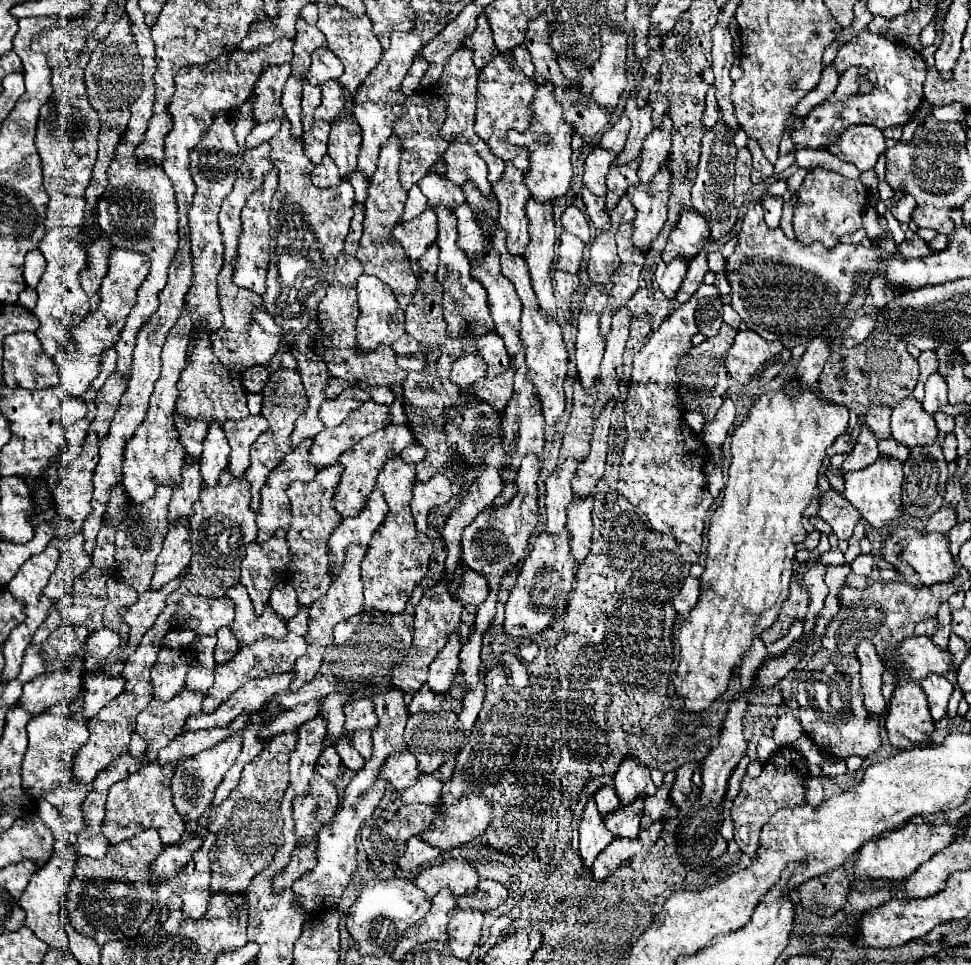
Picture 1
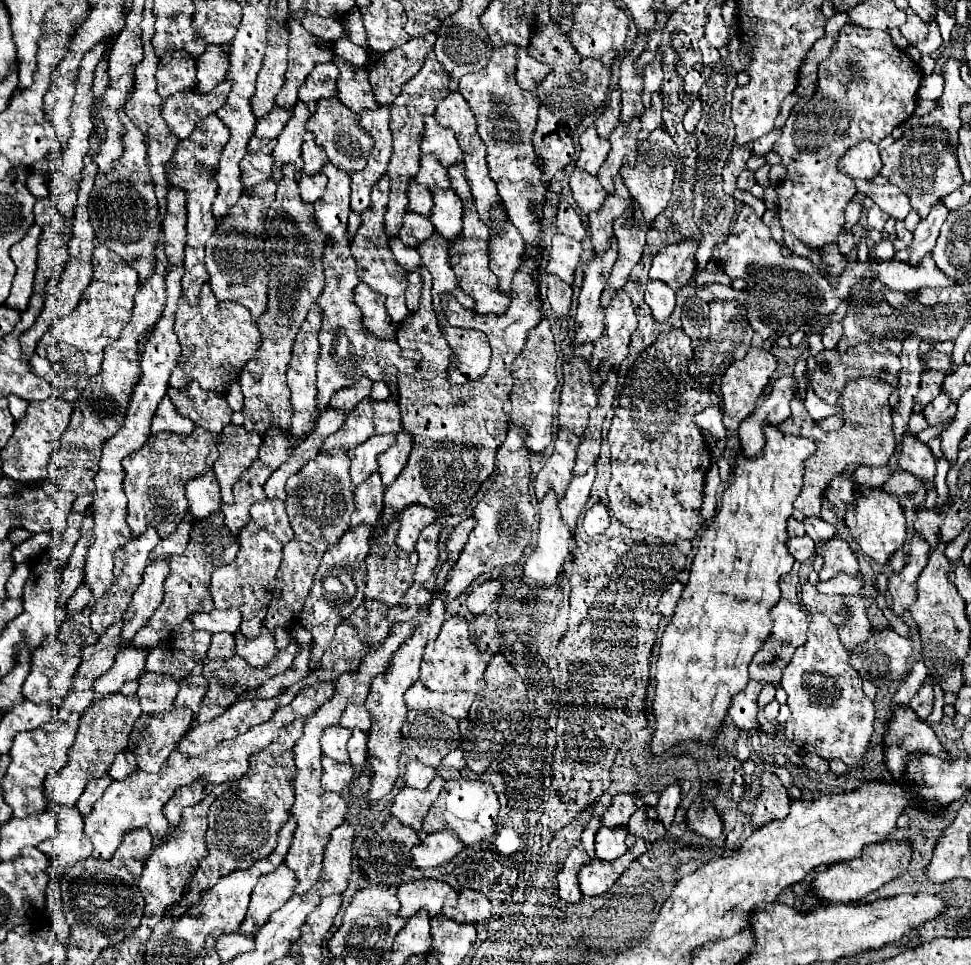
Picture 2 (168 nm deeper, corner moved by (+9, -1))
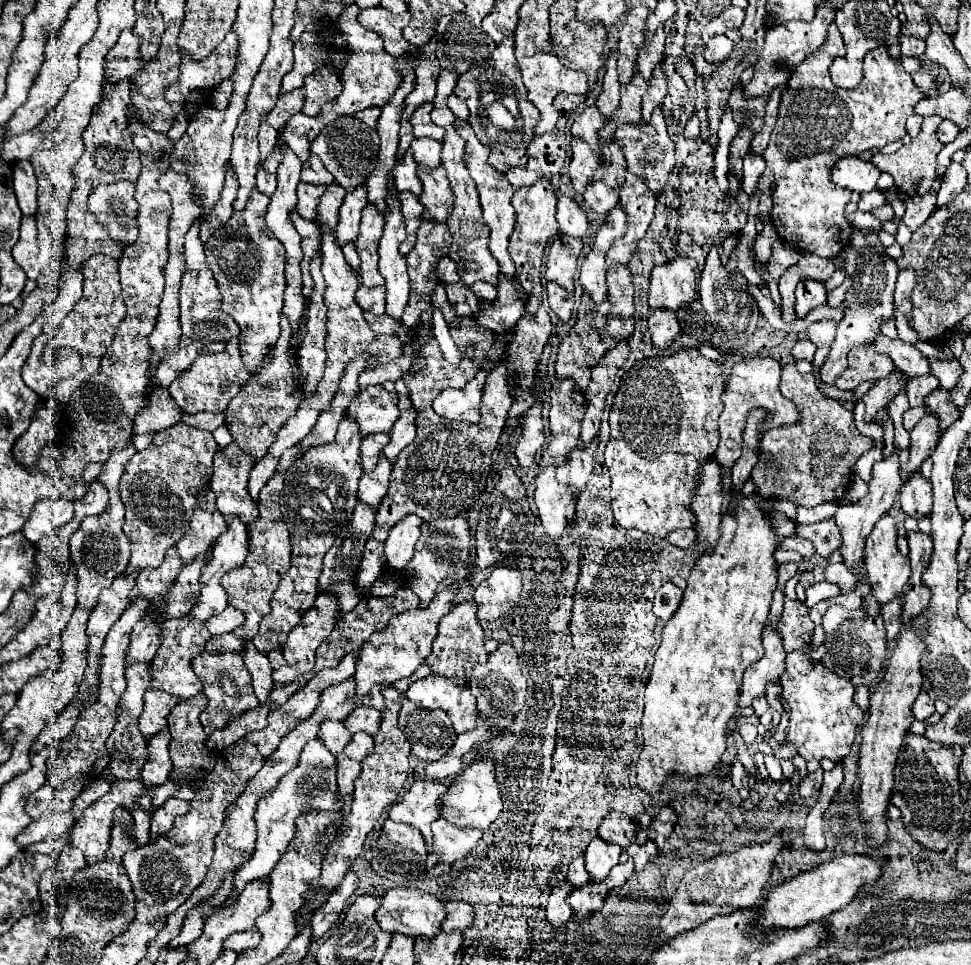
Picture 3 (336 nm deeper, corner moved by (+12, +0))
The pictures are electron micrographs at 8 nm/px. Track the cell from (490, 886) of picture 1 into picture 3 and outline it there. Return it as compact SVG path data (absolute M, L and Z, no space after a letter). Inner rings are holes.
M447 902L445 904L445 920L441 924L443 932L453 932L453 930L465 930L473 922L473 908L463 908L461 902Z

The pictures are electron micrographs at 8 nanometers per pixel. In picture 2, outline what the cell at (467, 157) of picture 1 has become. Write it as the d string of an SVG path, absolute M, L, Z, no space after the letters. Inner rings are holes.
M424 117L424 141L420 147L422 153L434 155L446 169L464 163L464 151L454 139L452 129L444 129L434 117Z

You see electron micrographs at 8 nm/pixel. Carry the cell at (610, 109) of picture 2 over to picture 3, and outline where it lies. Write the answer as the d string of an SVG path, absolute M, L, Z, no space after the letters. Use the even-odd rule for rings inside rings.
M609 56L605 64L605 76L603 76L603 88L597 96L597 106L601 108L601 114L611 118L613 112L619 108L619 78L617 78L617 56Z

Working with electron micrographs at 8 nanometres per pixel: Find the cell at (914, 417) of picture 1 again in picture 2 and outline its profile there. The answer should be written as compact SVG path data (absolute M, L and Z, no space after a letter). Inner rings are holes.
M906 431L900 441L900 469L908 469L910 473L916 473L916 477L924 479L926 489L932 489L934 473L936 473L936 459L926 443L918 439L916 433Z

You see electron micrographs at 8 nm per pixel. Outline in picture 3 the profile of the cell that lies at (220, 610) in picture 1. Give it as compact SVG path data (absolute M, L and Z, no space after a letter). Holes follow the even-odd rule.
M227 606L221 614L213 616L213 620L209 620L209 632L213 636L219 636L219 634L225 634L225 632L233 632L237 626L241 626L245 622L245 616L243 612L239 612L237 608L233 606Z

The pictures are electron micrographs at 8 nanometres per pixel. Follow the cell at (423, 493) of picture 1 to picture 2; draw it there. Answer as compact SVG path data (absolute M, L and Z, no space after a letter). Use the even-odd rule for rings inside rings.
M414 503L414 505L408 505L402 515L400 515L400 521L402 521L402 527L398 529L398 535L396 535L396 545L406 551L406 553L412 553L414 551L414 545L422 533L424 527L428 527L432 521L436 521L438 513L426 505L420 505L420 503Z

